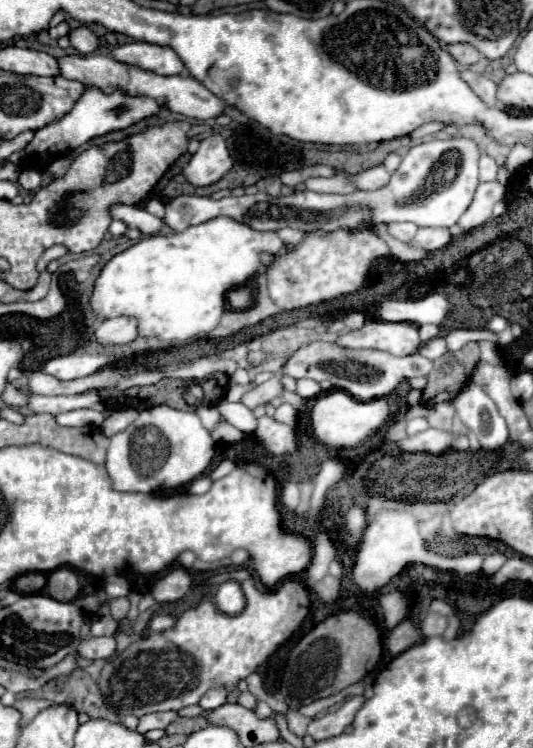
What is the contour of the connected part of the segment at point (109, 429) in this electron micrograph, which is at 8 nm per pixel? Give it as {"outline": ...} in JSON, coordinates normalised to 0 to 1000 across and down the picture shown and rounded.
{"outline":[[[229,545],[229,548],[210,551],[210,553],[195,561],[195,567],[191,567],[188,572],[191,572],[191,578],[195,578],[199,583],[214,583],[214,580],[236,575],[255,559],[259,559],[259,548],[255,548],[255,545]]]}

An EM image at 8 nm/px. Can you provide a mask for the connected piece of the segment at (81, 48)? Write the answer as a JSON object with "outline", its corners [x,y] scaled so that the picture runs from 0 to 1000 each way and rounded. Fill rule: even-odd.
{"outline":[[[146,35],[139,40],[131,40],[128,45],[131,59],[150,70],[150,72],[169,72],[176,67],[184,67],[184,51],[161,37],[161,35]]]}

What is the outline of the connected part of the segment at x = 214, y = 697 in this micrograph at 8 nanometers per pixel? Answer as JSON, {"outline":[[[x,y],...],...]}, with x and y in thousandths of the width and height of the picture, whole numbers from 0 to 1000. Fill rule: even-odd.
{"outline":[[[413,917],[413,920],[398,920],[398,922],[390,922],[379,933],[375,933],[375,944],[383,947],[383,949],[405,949],[409,944],[417,944],[417,941],[424,941],[428,939],[428,920],[424,917]]]}

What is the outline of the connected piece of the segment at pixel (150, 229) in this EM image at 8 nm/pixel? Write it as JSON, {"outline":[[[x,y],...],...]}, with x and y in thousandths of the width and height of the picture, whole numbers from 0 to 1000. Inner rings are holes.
{"outline":[[[214,273],[206,275],[206,289],[214,294],[229,294],[240,305],[255,305],[266,313],[293,313],[304,305],[304,294],[289,291],[281,283],[274,283],[263,275],[233,275],[233,273]]]}

